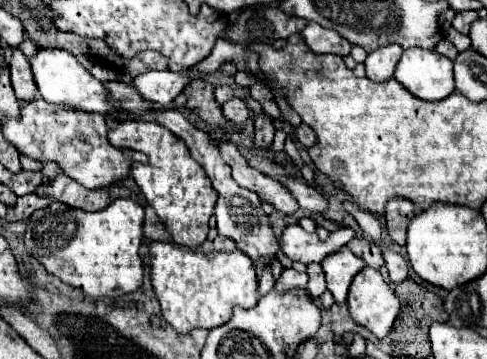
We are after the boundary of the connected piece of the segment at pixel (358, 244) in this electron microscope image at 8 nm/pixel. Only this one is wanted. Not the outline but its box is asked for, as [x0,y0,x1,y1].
[346,237,384,269]

